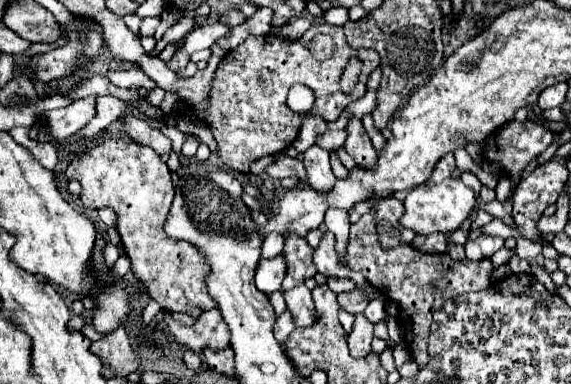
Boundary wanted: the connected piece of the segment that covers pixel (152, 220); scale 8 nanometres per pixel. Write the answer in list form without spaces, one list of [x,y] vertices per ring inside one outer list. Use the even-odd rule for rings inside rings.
[[[111,138],[93,146],[87,154],[73,158],[67,168],[67,178],[81,184],[81,202],[87,208],[111,206],[115,210],[121,242],[133,272],[163,310],[185,312],[198,318],[206,310],[215,308],[215,300],[205,288],[209,266],[203,256],[199,256],[193,244],[173,240],[163,230],[175,188],[167,164],[159,160],[155,150],[127,138]]]

